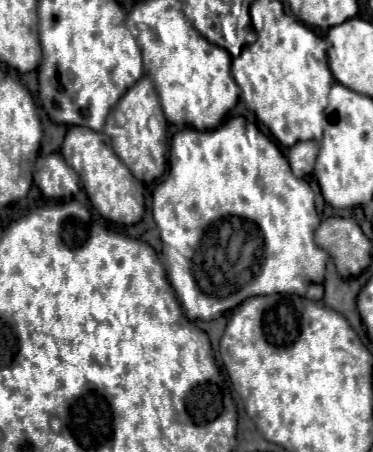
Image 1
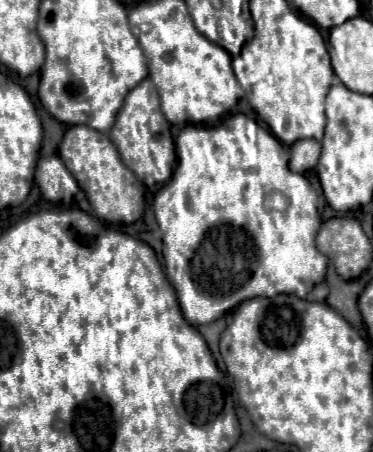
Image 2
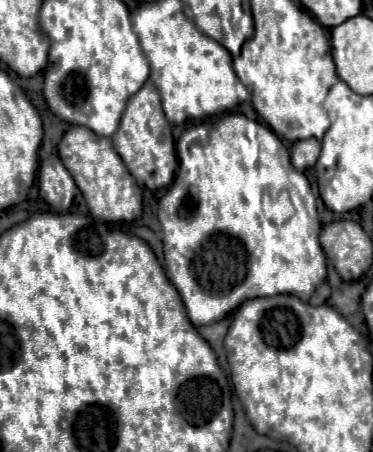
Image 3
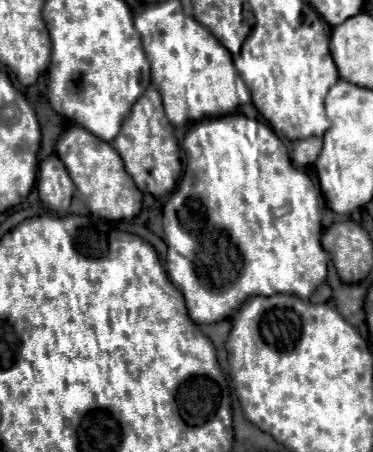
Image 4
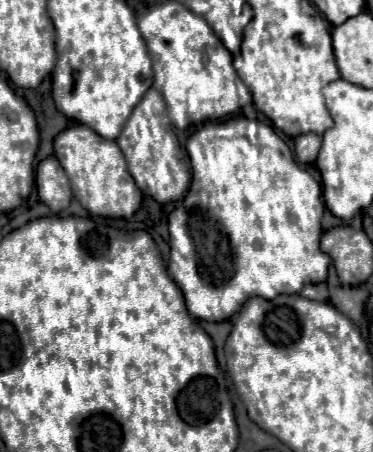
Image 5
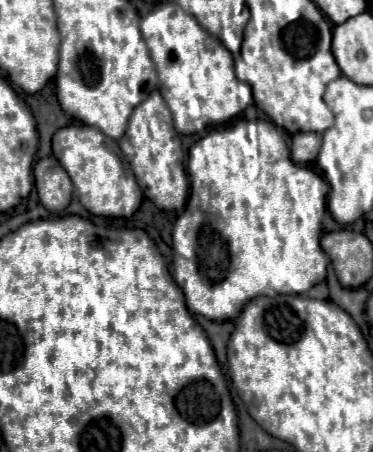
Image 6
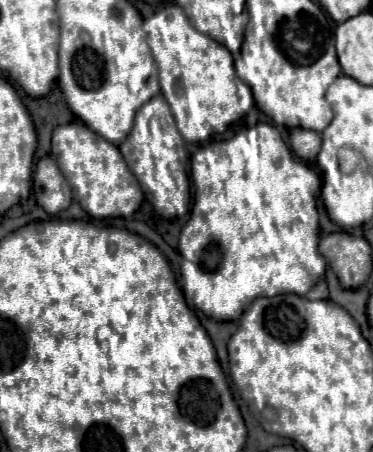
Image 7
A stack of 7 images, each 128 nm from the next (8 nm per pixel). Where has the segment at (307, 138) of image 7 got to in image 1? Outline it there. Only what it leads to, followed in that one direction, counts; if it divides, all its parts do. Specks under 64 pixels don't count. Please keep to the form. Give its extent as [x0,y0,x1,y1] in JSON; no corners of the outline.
[286,140,318,178]

